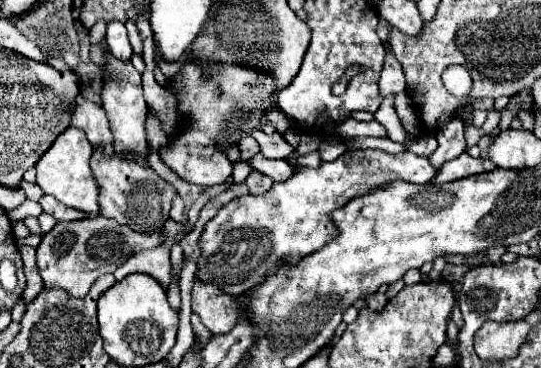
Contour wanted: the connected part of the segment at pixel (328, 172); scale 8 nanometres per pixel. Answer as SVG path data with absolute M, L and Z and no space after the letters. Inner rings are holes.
M348 150L344 152L338 160L332 162L322 162L318 168L302 168L294 176L290 176L286 182L274 184L264 196L254 198L252 194L234 198L232 202L224 204L222 210L206 224L204 234L200 238L202 254L198 260L198 276L214 286L220 286L220 290L232 294L232 296L242 296L248 290L256 288L256 284L264 282L264 278L278 266L282 264L294 264L300 258L320 250L328 242L332 242L338 234L330 214L332 210L344 206L356 196L370 192L376 186L384 186L394 180L404 180L412 184L426 184L436 176L436 170L430 166L428 158L404 152L404 154L388 154L384 150Z

